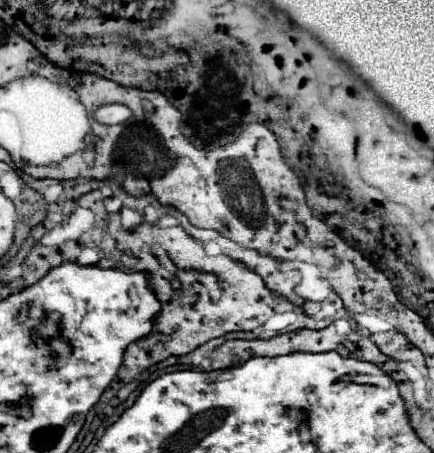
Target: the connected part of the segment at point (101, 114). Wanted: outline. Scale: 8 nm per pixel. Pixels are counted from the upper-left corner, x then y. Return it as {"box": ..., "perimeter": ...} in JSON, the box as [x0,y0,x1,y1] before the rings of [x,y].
{"box":[94,104,130,124],"perimeter":[[[106,104],[106,106],[100,106],[94,114],[94,118],[100,122],[100,124],[122,124],[130,118],[130,110],[122,104]]]}

